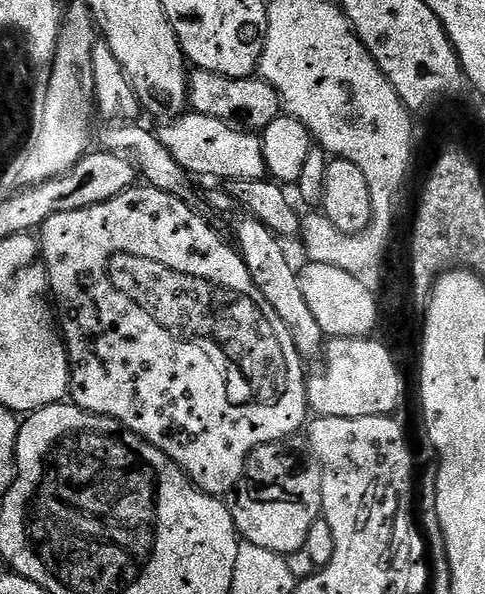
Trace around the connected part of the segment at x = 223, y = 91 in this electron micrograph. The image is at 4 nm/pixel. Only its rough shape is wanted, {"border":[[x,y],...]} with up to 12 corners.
{"border":[[198,69],[187,81],[196,115],[252,133],[281,114],[279,94],[258,77]]}

